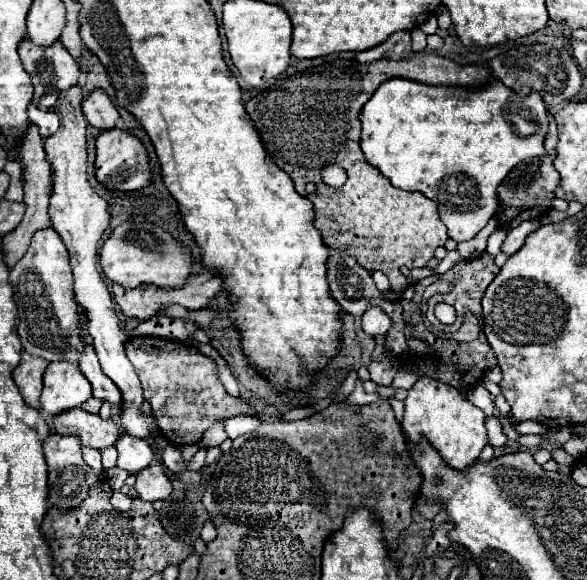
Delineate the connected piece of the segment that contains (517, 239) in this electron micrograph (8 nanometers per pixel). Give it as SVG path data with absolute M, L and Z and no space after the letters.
M529 219L529 221L523 221L521 225L517 225L515 229L511 229L511 231L507 233L507 239L503 241L503 251L505 251L507 255L517 253L517 251L523 247L527 235L531 235L533 231L537 231L539 225L541 225L539 219Z

